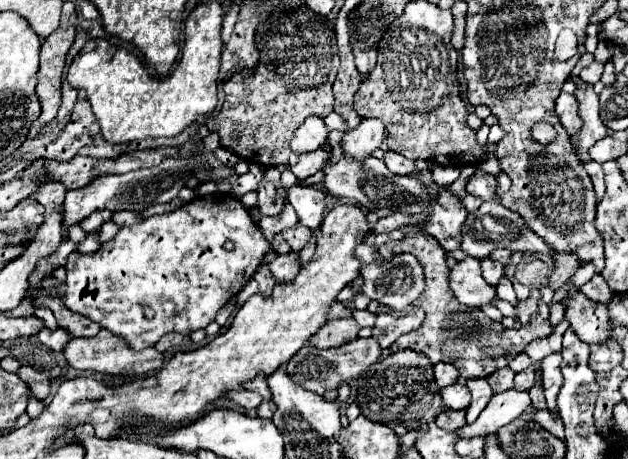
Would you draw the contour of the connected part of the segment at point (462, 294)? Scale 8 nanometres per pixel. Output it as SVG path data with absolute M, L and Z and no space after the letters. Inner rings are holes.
M465 258L451 270L451 290L457 300L469 308L481 308L493 304L497 298L497 288L487 284L481 276L481 264L477 258Z

